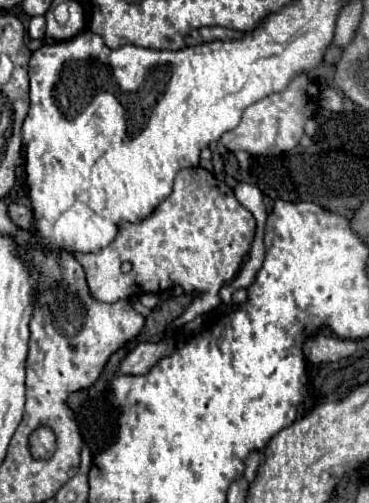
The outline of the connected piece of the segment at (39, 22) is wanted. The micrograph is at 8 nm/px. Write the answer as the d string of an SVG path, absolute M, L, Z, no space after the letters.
M33 16L29 20L27 34L29 34L31 40L43 40L43 36L45 36L45 18L43 16Z

